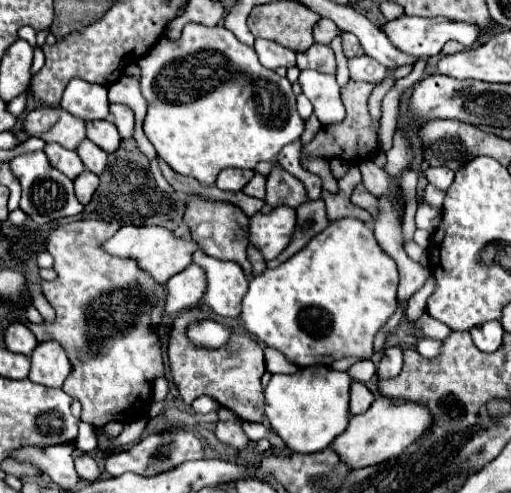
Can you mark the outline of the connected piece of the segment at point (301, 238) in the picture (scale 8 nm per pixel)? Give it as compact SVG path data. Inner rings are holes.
M321 199L301 203L301 207L297 207L297 225L295 225L295 233L293 233L289 245L279 253L277 259L269 261L267 267L273 269L273 267L285 263L289 257L293 257L297 251L301 251L313 239L313 235L323 231L327 225L329 225L329 219L325 215L325 203Z

